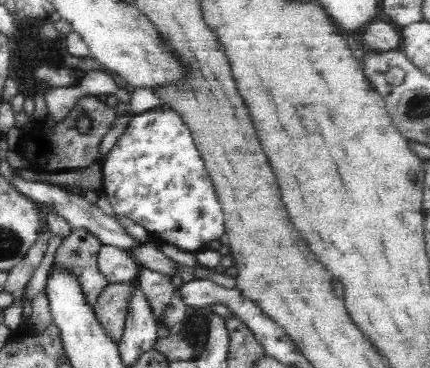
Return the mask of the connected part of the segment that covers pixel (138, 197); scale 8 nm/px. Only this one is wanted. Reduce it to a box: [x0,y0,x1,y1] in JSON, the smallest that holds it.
[102,106,225,254]

